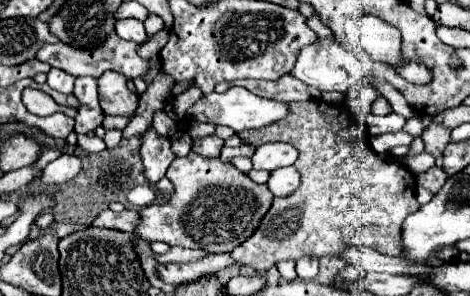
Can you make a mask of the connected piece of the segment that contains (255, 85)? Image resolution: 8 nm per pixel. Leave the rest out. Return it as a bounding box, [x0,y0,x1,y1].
[215,72,321,102]

